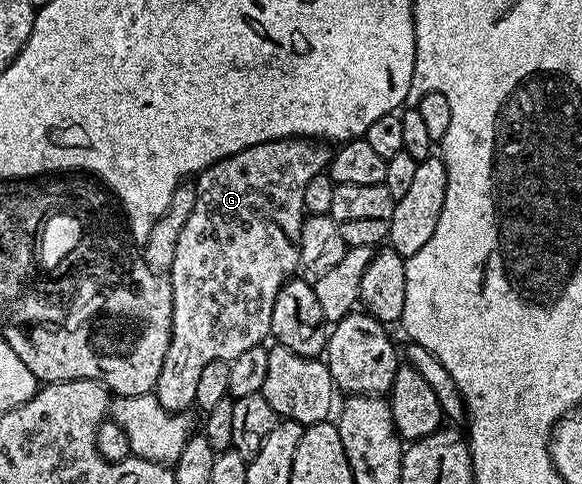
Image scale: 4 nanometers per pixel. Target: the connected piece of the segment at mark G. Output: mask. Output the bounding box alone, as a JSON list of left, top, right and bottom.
[154,138,330,414]

